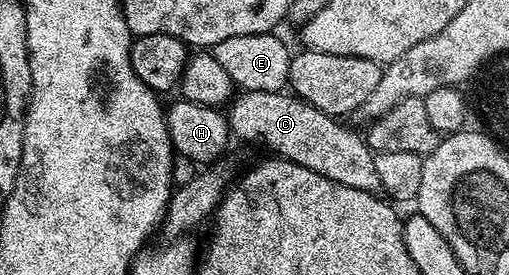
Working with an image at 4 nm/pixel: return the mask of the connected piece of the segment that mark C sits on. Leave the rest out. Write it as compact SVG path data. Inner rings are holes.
M241 91L234 96L227 109L229 131L234 138L241 141L262 141L276 156L294 161L299 167L307 167L335 183L343 183L343 187L355 187L355 191L367 191L377 195L382 192L379 174L375 172L375 159L369 145L360 132L348 129L338 118L328 117L313 105L302 101L300 97L289 91L268 93L267 91Z

